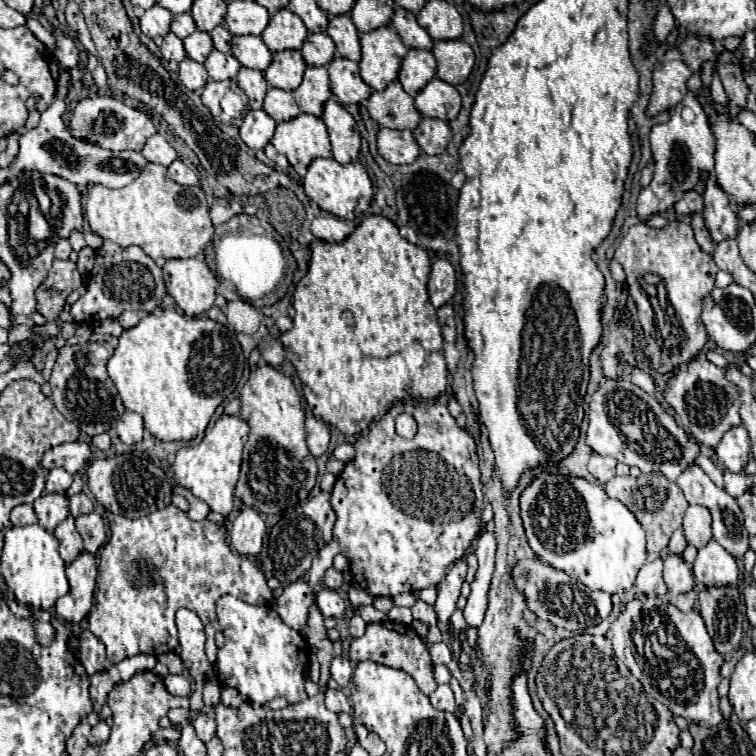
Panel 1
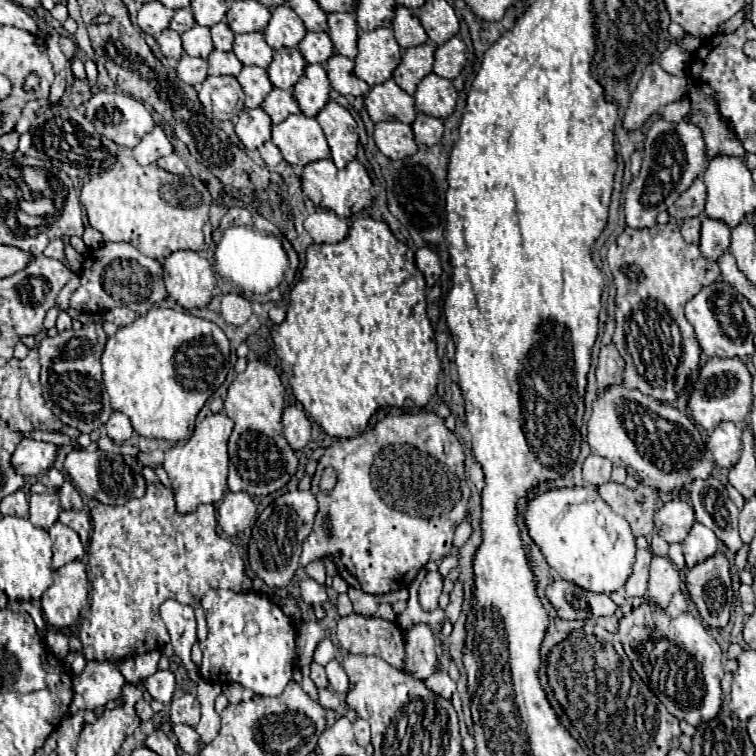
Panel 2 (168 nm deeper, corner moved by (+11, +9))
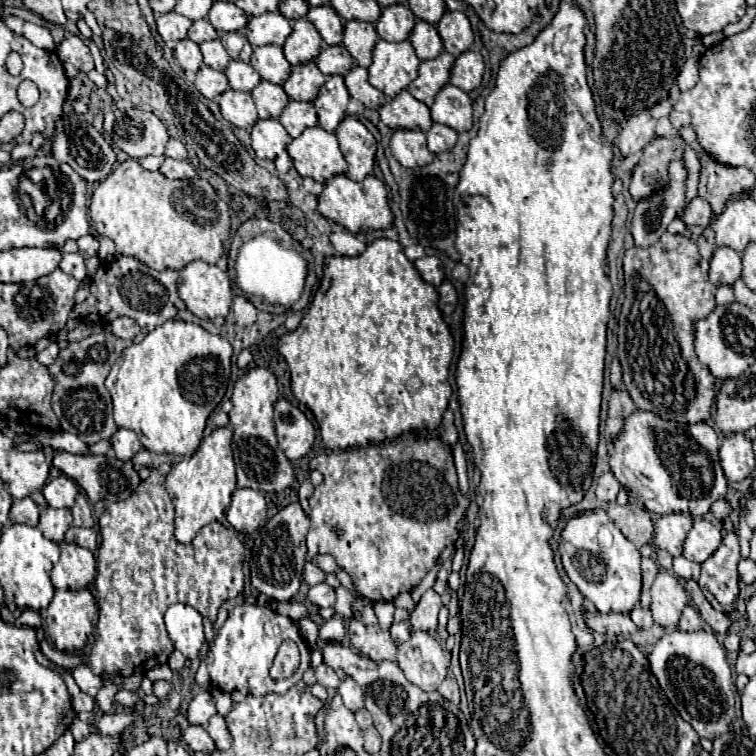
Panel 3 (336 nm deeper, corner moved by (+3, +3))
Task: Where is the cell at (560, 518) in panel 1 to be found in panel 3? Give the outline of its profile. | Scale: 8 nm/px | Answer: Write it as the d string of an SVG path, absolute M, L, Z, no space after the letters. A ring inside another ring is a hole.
M590 510L584 512L572 520L568 520L562 538L560 538L560 554L562 564L570 580L578 586L578 590L588 598L600 614L620 612L628 614L640 600L640 588L642 588L642 574L640 574L640 552L638 548L612 524L610 516L604 510Z

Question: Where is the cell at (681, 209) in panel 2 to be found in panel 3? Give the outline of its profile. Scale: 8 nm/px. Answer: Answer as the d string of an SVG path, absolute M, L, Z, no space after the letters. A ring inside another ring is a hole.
M700 196L694 198L690 204L688 204L688 210L684 214L684 222L686 226L700 226L700 228L706 228L710 224L710 218L712 218L712 210L710 210L710 204L706 200L702 200Z

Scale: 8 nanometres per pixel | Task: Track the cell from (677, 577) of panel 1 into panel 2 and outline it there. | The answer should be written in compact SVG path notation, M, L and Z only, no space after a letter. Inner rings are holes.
M654 556L650 564L650 582L648 582L648 598L658 602L660 606L668 606L672 594L680 590L680 572L672 564L668 556Z

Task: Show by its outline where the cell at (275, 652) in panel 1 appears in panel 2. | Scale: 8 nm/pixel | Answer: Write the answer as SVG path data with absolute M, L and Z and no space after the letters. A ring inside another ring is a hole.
M216 588L204 594L202 608L206 612L208 638L200 642L204 654L200 664L200 676L212 684L224 686L228 682L238 682L260 696L280 696L292 680L292 668L296 658L296 630L292 626L292 620L280 610L280 606L256 592L232 592Z

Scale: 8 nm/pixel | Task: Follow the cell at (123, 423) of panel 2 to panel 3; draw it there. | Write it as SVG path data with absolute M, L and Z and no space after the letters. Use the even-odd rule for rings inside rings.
M120 428L120 430L112 436L110 442L112 442L112 450L114 450L116 458L118 458L118 460L124 460L124 462L132 460L134 454L138 454L138 452L142 450L142 444L140 444L136 432L126 430L126 428Z

